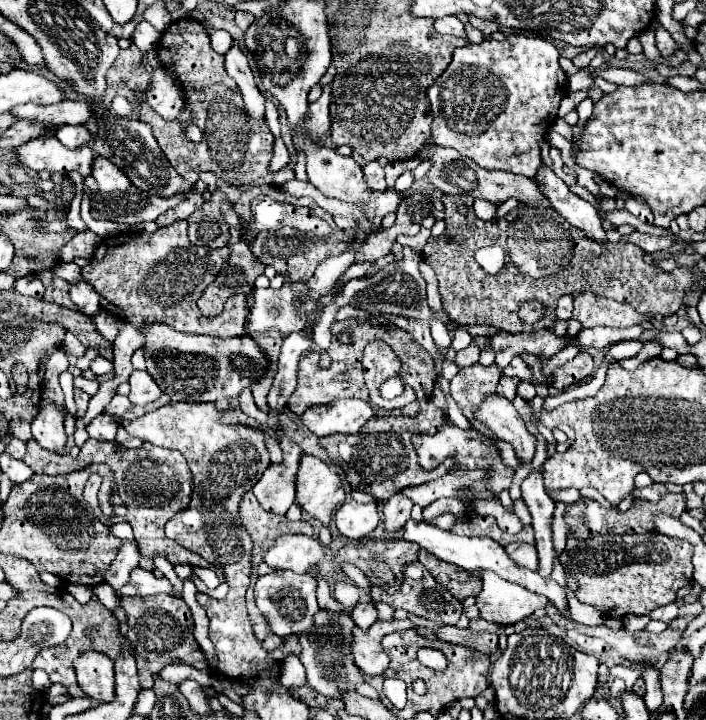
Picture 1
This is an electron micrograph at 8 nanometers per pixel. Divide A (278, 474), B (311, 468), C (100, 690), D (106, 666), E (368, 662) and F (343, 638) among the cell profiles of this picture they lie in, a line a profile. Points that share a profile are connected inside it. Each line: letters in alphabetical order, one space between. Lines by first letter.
A
B
C D
E
F

